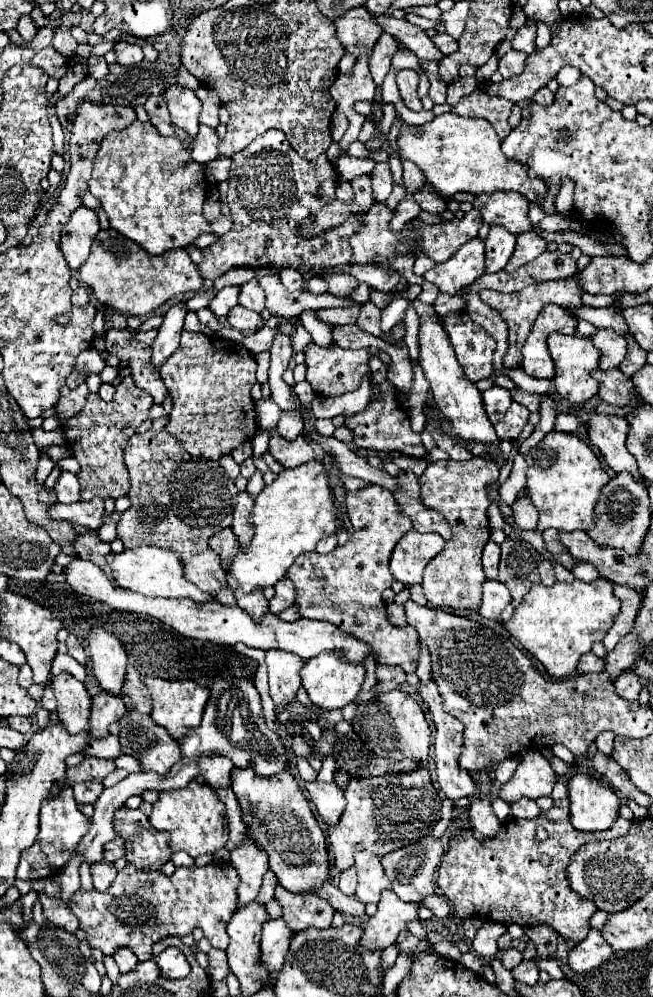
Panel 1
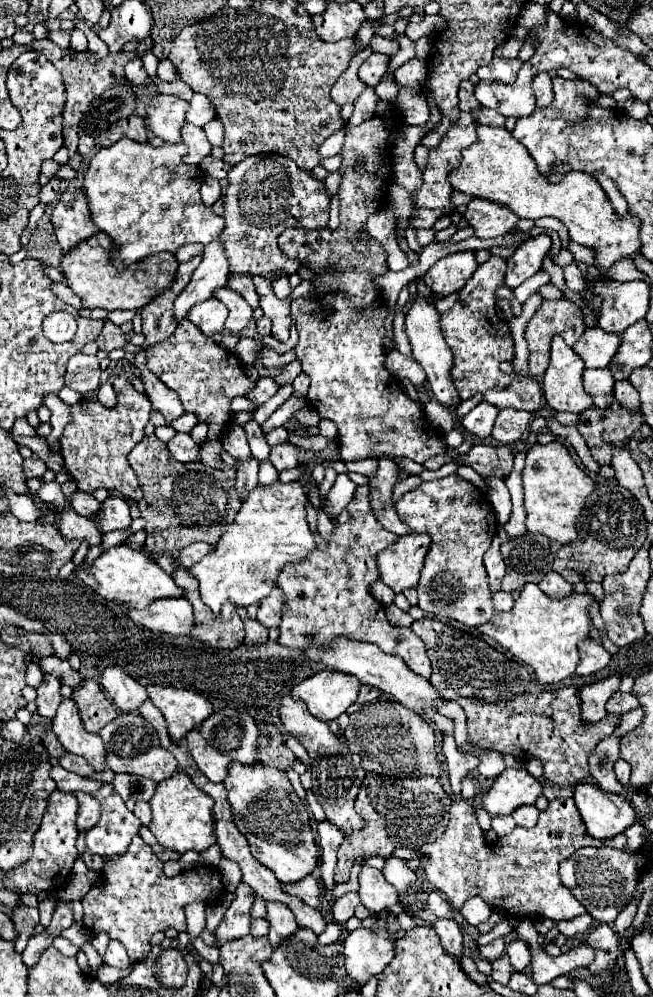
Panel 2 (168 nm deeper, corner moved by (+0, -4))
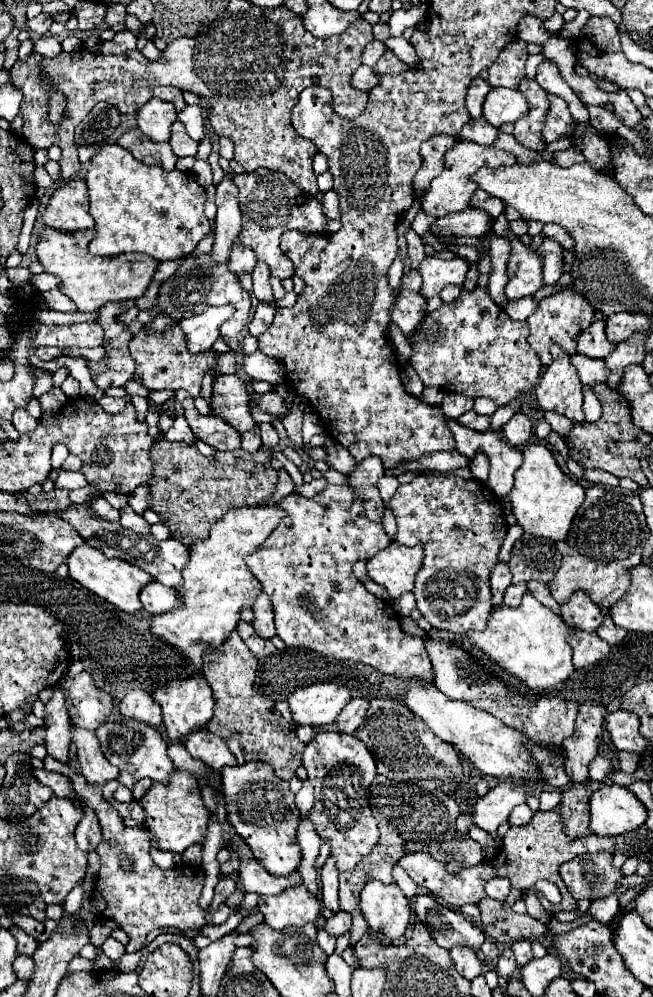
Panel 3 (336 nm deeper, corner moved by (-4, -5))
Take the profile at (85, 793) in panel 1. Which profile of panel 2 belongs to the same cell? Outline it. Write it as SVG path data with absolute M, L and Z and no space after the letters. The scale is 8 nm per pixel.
M74 793L78 799L78 829L92 829L100 819L100 803L90 793Z

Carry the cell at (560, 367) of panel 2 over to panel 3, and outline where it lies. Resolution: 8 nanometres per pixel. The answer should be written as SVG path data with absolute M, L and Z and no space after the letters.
M560 346L550 348L552 364L542 372L538 386L534 388L536 402L544 412L558 412L572 422L582 422L582 384L576 370L570 364L570 356Z

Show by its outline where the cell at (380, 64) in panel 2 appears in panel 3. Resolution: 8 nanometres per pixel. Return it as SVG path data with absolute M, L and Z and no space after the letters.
M360 66L360 68L356 68L356 72L352 72L350 84L356 90L368 92L368 90L372 90L378 84L378 76L372 72L370 66Z

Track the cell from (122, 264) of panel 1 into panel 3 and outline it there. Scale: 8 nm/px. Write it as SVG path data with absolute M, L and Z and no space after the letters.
M46 226L36 244L36 256L44 266L44 272L60 278L62 294L66 294L80 312L96 312L106 302L140 298L150 286L152 274L158 268L158 260L150 258L148 254L118 254L112 258L96 258L88 252L92 234L94 230L60 232Z

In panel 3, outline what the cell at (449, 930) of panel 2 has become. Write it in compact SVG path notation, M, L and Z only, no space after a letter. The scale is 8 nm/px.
M456 946L450 950L450 956L456 964L456 970L466 978L466 980L474 980L476 976L482 974L482 962L478 960L476 952L472 948L464 948L464 946Z

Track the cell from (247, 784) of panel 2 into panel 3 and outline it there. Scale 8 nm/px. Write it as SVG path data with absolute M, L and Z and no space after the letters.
M246 762L242 766L224 768L220 772L222 796L226 804L228 822L236 834L250 846L252 854L274 876L290 876L300 866L300 846L296 842L296 828L300 812L294 804L294 794L288 782L278 780L274 770L264 762Z

